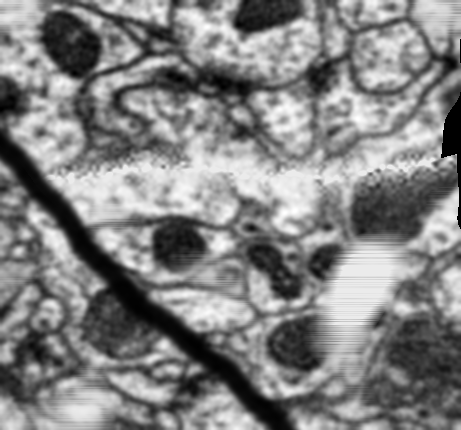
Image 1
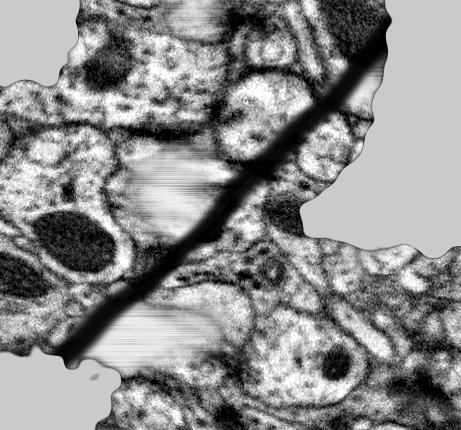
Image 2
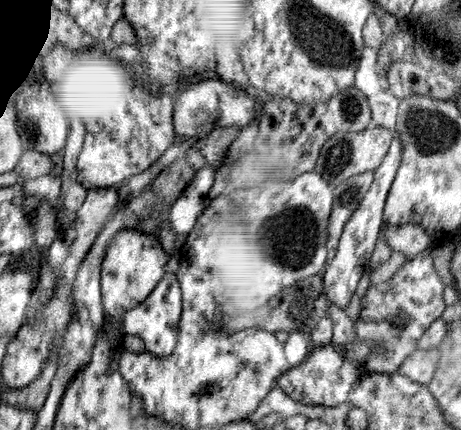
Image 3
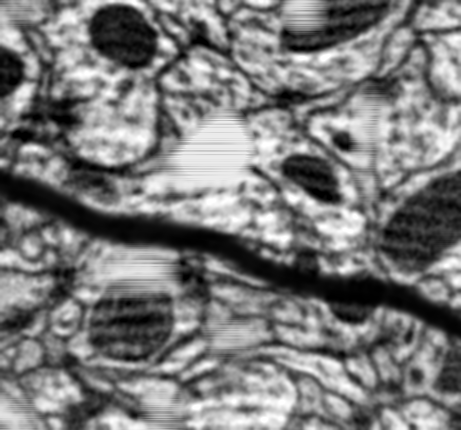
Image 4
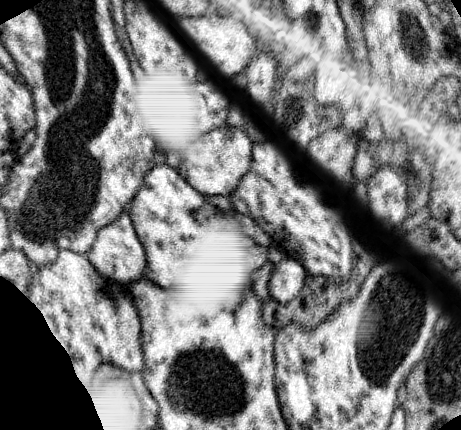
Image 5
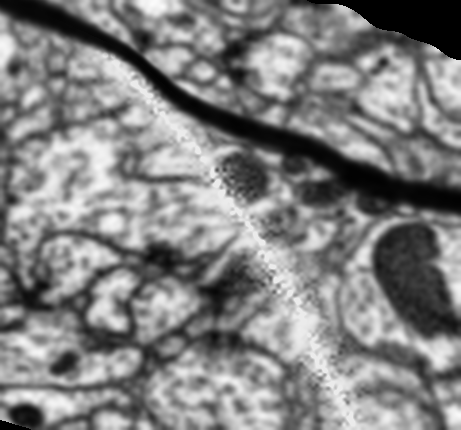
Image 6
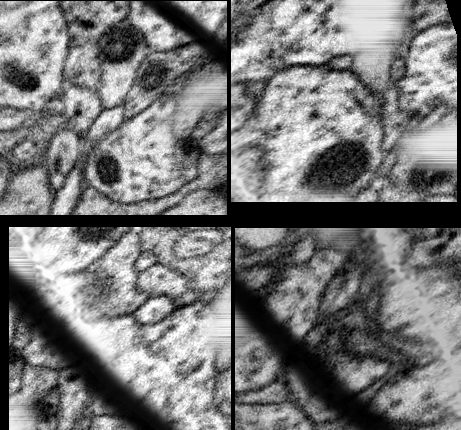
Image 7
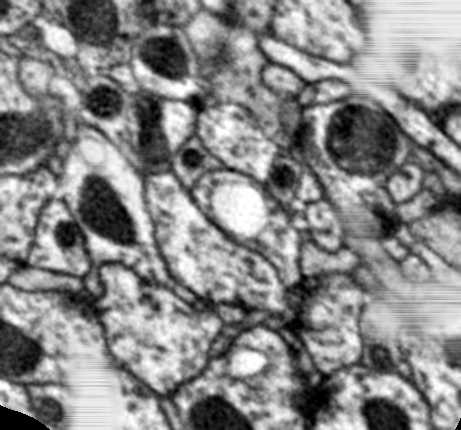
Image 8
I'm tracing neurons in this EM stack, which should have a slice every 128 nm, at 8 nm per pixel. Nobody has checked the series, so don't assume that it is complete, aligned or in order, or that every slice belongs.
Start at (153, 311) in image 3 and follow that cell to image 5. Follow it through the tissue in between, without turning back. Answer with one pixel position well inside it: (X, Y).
(287, 278)

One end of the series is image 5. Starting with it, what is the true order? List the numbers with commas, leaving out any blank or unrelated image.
5, 2, 7, 3, 6, 1, 4, 8

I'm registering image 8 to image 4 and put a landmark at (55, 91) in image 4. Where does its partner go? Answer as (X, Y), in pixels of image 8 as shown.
(294, 414)

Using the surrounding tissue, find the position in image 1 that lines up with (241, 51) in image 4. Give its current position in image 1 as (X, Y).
(194, 38)

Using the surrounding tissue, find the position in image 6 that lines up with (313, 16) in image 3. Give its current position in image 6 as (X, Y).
(419, 272)

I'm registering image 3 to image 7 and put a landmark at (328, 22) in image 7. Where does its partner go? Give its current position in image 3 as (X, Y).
(94, 411)

